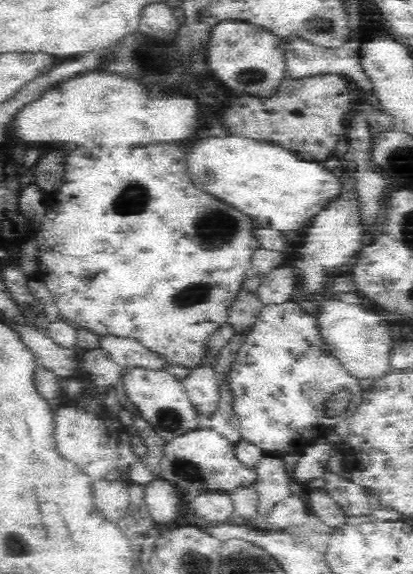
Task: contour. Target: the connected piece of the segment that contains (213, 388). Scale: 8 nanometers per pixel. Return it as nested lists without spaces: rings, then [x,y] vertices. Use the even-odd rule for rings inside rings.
[[[210,364],[193,367],[182,381],[182,386],[201,415],[208,416],[217,409],[220,400],[220,365]]]

